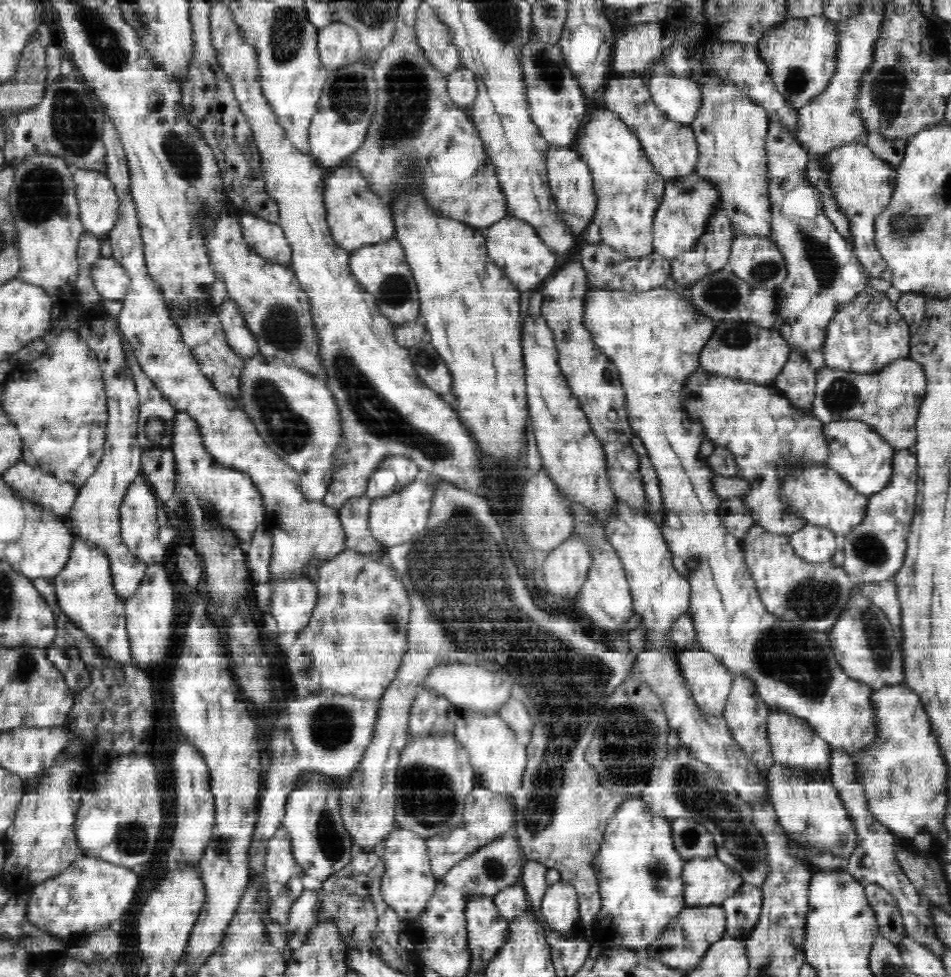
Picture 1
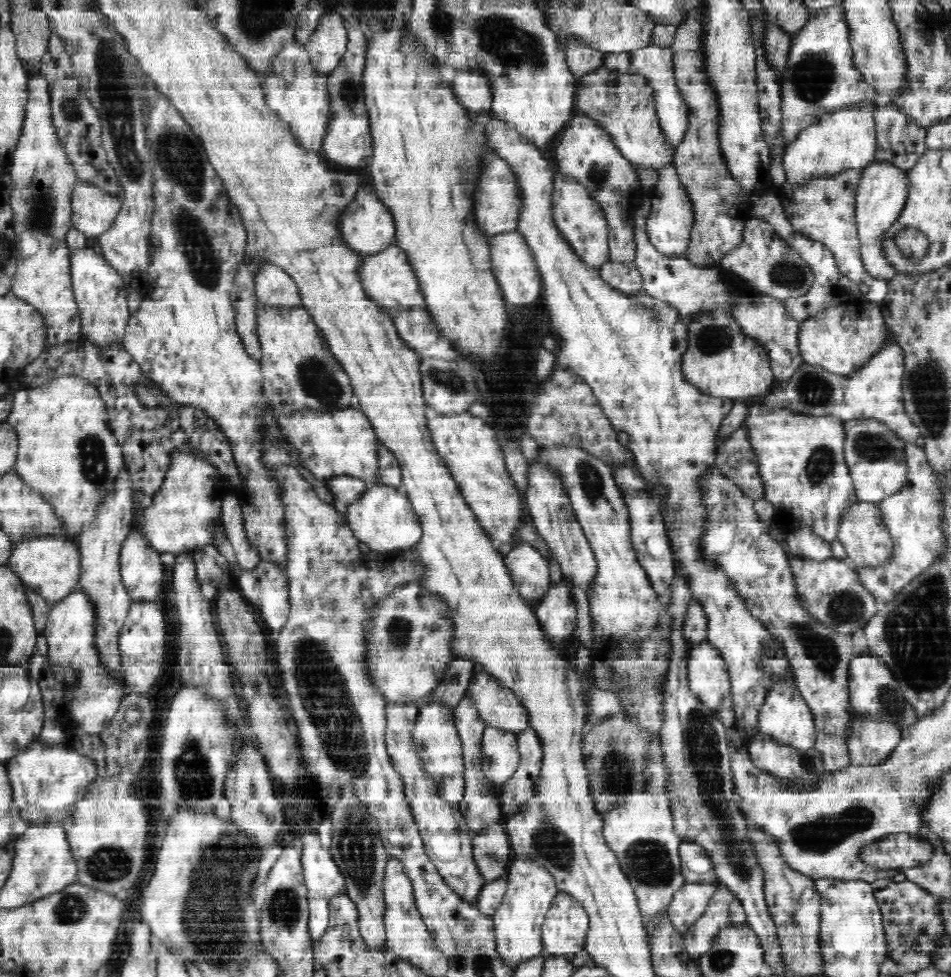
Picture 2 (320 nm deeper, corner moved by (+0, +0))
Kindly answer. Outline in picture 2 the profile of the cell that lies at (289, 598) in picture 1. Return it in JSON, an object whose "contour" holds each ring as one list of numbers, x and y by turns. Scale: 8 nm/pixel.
{"contour":[[262,560,238,579,242,595,255,607,259,617,272,630,282,630,288,620,289,589,280,564]]}

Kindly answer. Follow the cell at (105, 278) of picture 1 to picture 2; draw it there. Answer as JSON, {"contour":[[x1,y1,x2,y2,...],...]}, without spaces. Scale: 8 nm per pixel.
{"contour":[[94,249,70,252,70,274,73,293,82,320,81,337,98,346,123,345,125,331,132,314,128,309,128,288,120,273]]}

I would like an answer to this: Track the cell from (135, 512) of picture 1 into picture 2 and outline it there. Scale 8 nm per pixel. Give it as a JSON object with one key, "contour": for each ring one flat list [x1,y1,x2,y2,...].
{"contour":[[139,528,126,537,120,553,121,579,132,603,150,602,162,594,166,566,160,561,149,541,141,536]]}

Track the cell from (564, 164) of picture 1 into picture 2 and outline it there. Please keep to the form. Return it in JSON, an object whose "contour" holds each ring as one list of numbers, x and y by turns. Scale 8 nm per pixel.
{"contour":[[557,171,554,174,553,184,553,219,565,241,586,264,592,268,600,268,602,264,611,260,609,230,601,204,590,196,585,185,574,180,572,176,562,176]]}

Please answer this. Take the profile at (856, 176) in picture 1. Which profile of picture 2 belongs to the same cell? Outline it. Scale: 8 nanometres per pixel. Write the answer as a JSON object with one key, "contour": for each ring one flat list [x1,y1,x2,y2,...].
{"contour":[[874,160,862,168,862,176,858,176,858,184,855,186,855,219,860,241,859,252,866,272,874,278,889,281,896,276,896,267,886,259,882,242,886,230,898,220,899,213,906,206,908,186,907,171,886,162]]}

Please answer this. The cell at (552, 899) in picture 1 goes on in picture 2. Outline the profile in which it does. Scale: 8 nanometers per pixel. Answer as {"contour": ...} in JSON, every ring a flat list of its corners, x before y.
{"contour":[[558,892,542,926,544,954,550,957,576,954,585,948,589,924,588,913,580,902]]}

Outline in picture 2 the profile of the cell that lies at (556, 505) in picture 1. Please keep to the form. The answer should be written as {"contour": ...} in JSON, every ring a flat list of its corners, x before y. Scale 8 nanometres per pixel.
{"contour":[[522,542,505,555,505,565,521,597,538,604,551,588,548,560,533,545]]}

